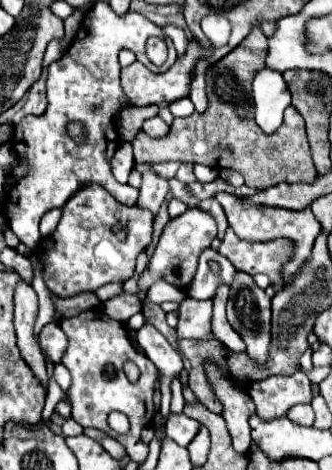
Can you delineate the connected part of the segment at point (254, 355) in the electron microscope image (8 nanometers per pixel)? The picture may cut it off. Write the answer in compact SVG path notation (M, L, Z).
M237 273L233 285L231 285L231 295L227 303L227 319L237 329L241 339L247 345L247 355L255 365L265 365L269 359L269 345L271 345L271 299L265 295L263 289L259 289L253 283L253 277L247 273Z

